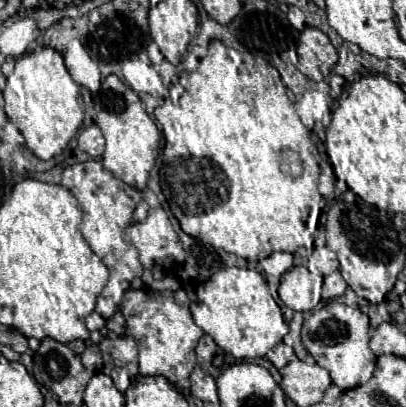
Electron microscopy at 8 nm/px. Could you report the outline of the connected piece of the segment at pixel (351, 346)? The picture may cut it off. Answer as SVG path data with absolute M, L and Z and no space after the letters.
M330 302L320 310L314 310L302 328L302 344L310 356L330 372L330 380L340 390L350 390L360 384L366 384L376 370L376 356L368 348L370 320L368 316L354 306L342 302Z

